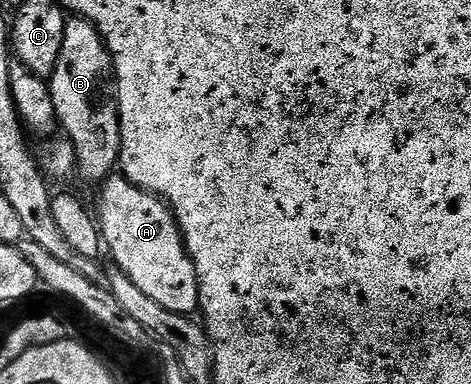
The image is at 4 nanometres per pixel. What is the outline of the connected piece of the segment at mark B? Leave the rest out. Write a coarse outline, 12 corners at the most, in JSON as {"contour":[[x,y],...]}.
{"contour":[[68,19],[49,77],[77,177],[102,185],[119,162],[111,51]]}

